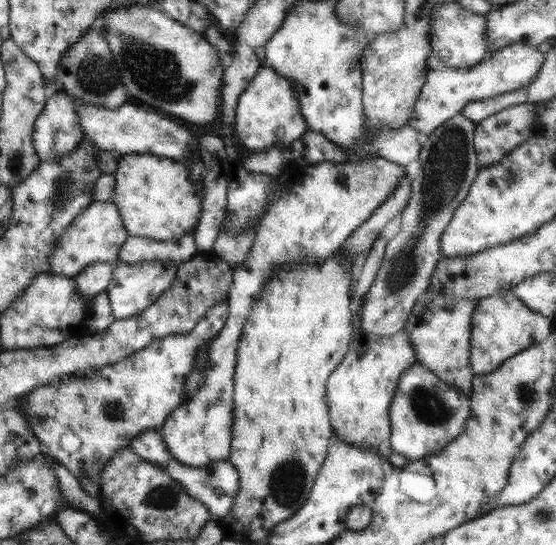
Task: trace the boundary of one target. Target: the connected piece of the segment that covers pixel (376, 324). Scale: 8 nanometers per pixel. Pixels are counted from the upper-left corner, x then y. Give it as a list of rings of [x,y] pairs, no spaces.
[[[457,114],[442,122],[420,145],[417,160],[420,173],[411,180],[407,206],[399,213],[400,228],[393,238],[386,241],[382,264],[361,300],[360,328],[355,332],[361,337],[371,333],[392,336],[400,332],[416,299],[428,288],[430,277],[442,256],[439,247],[442,231],[466,197],[479,169],[471,143],[475,126],[465,116]]]

